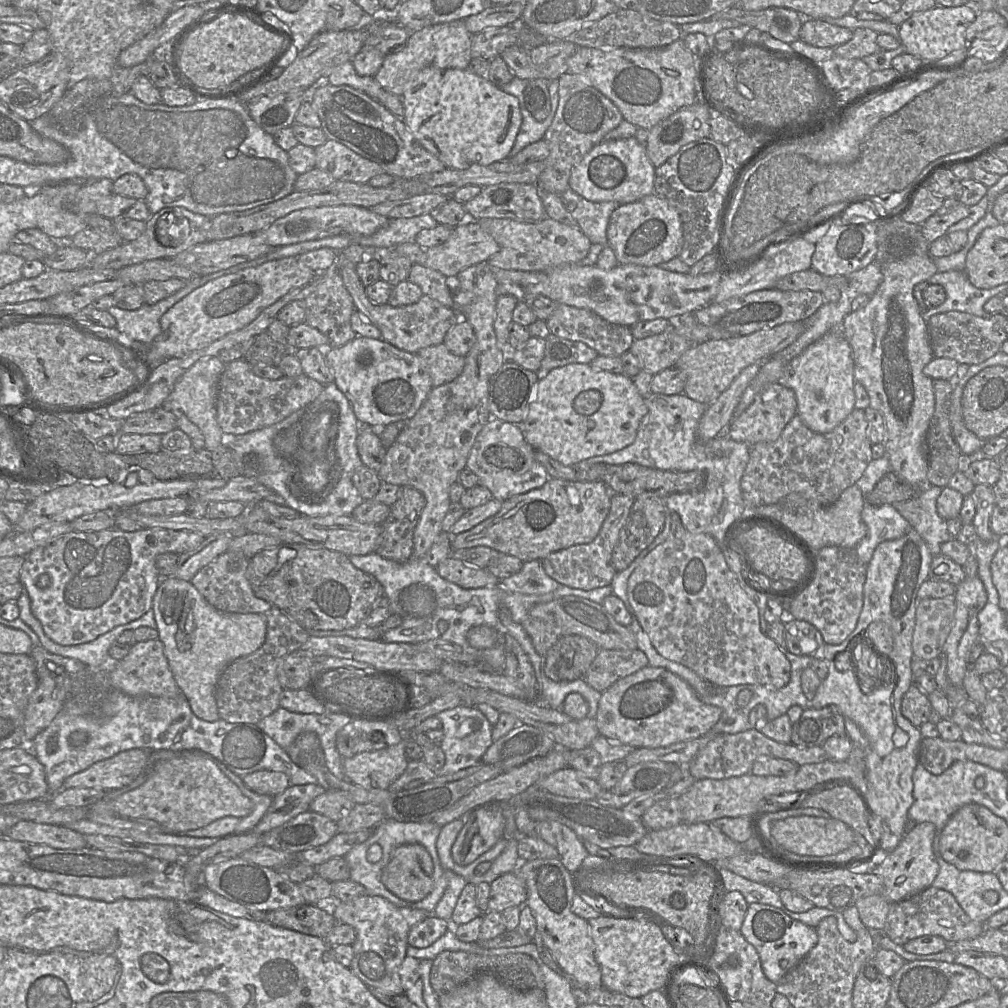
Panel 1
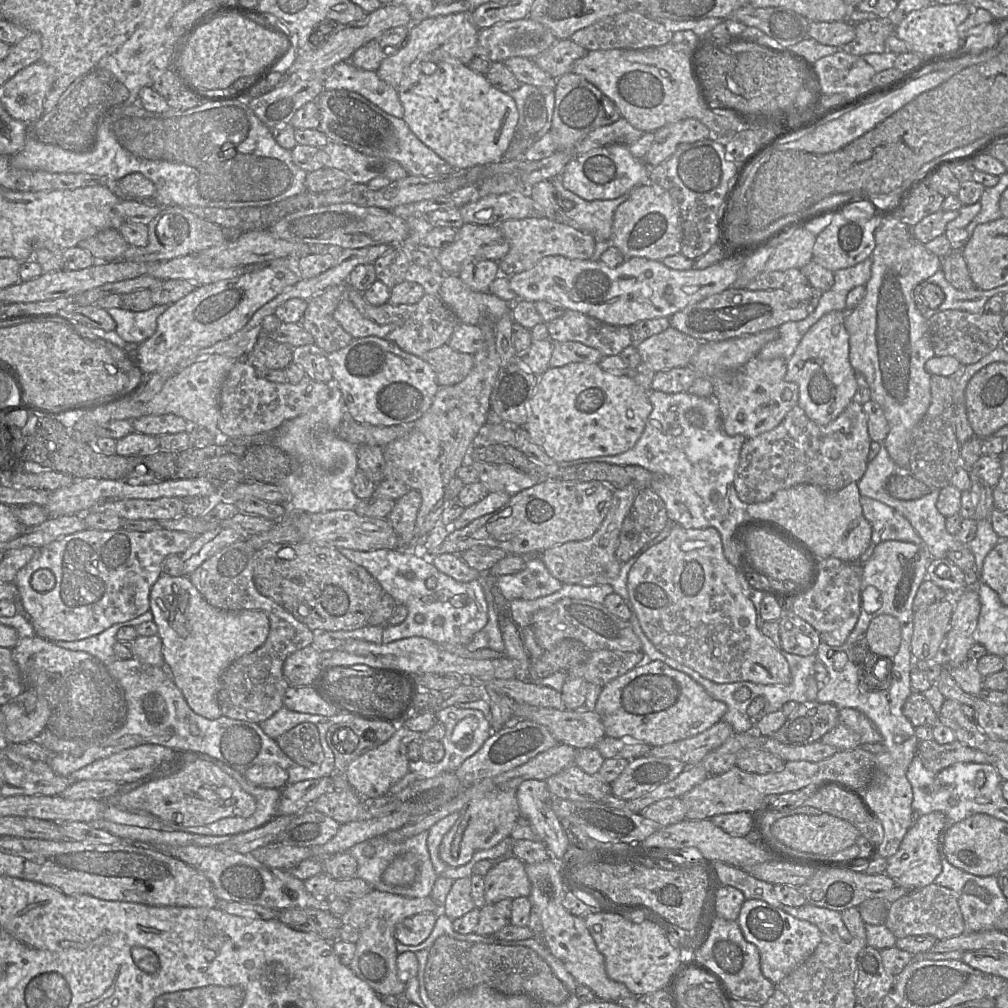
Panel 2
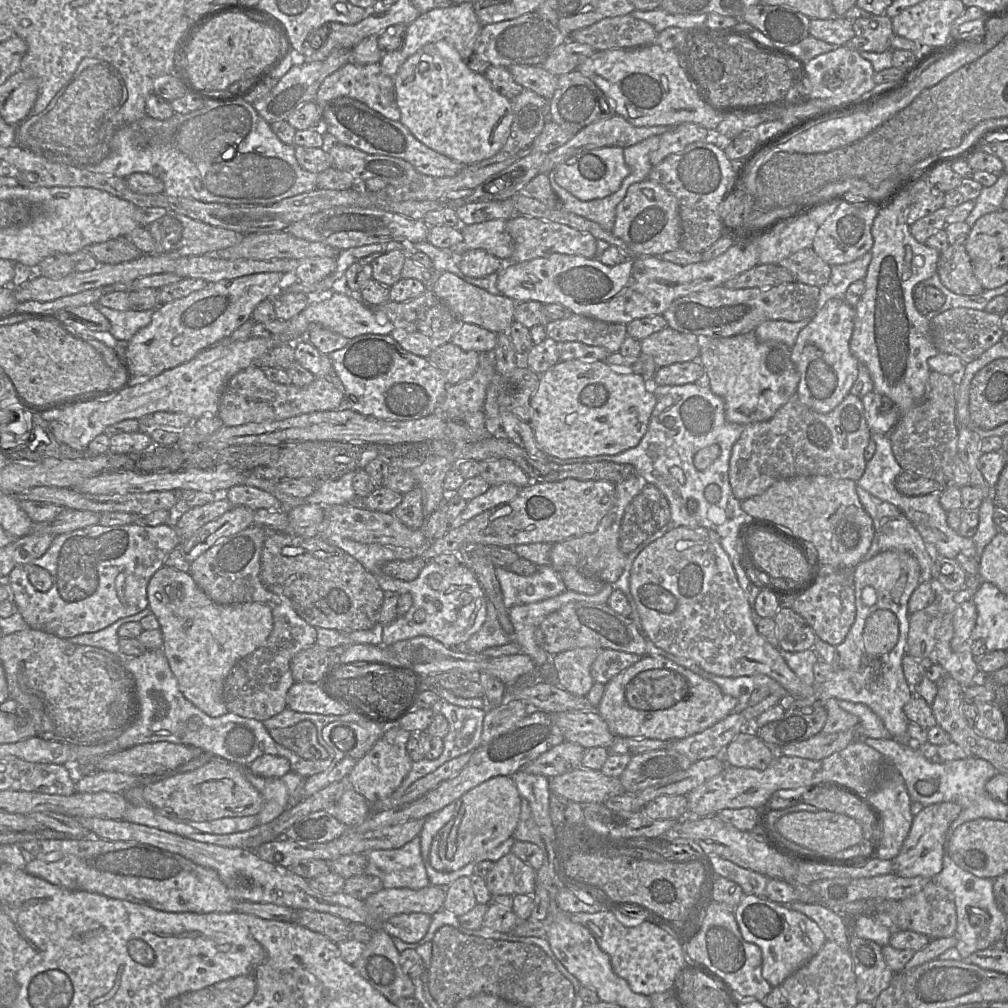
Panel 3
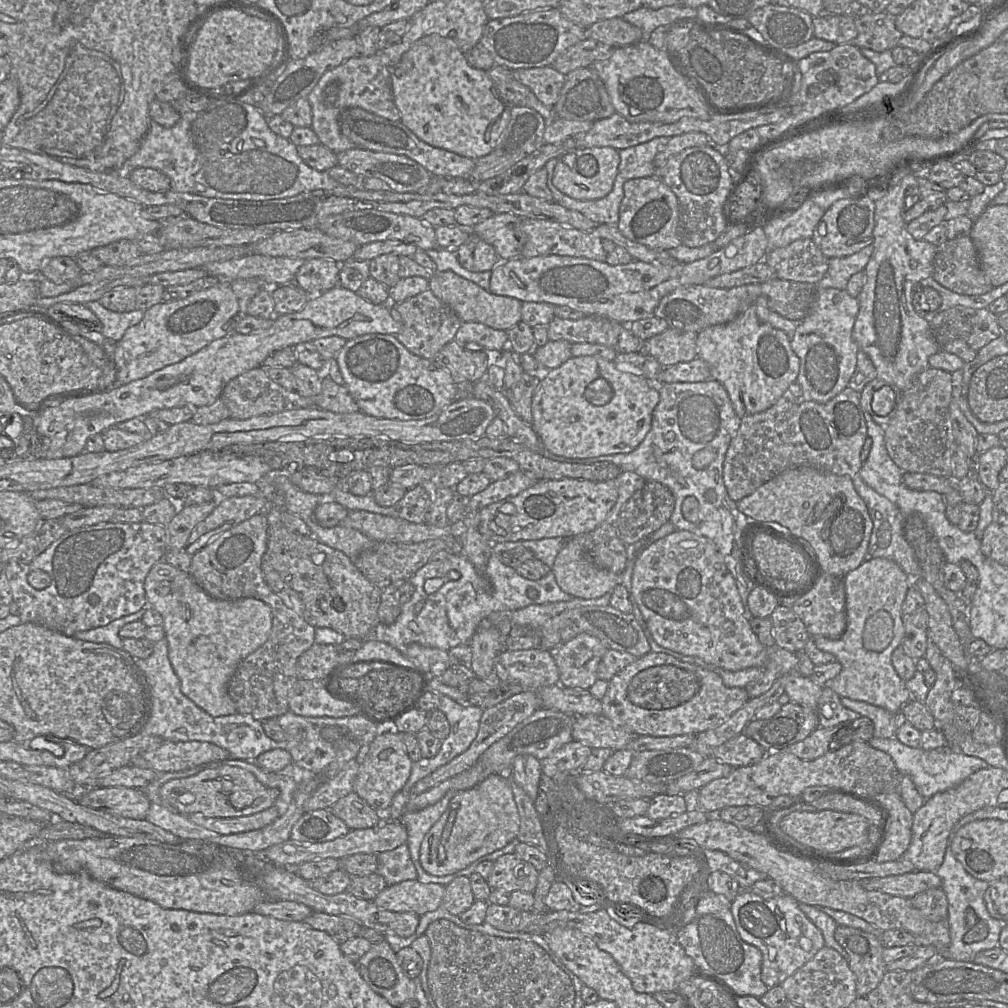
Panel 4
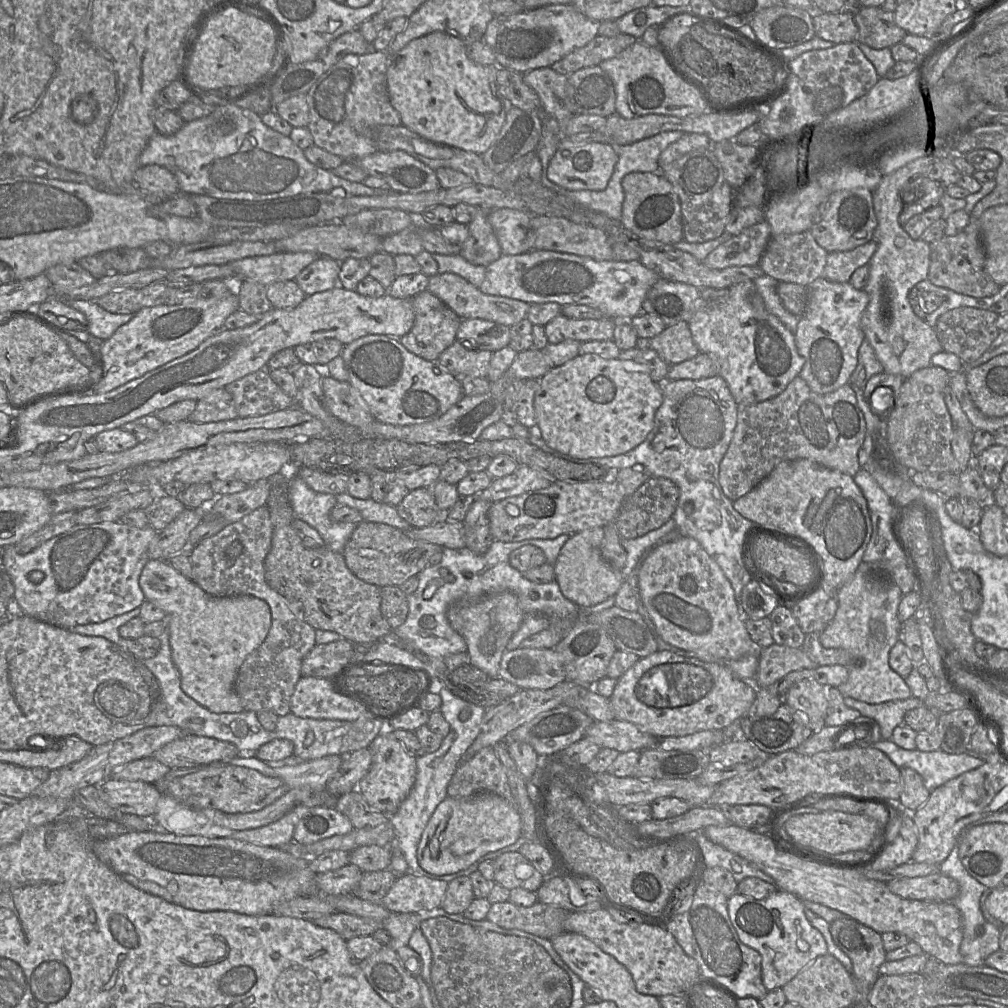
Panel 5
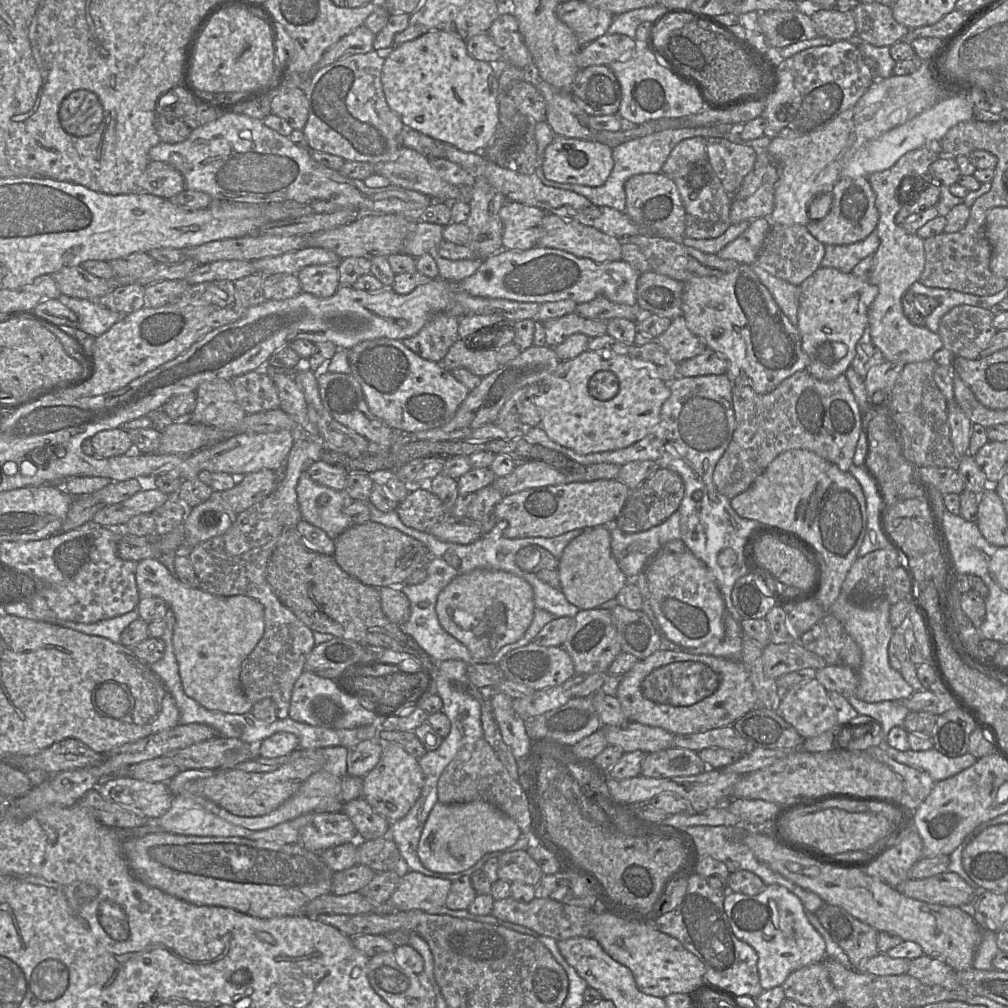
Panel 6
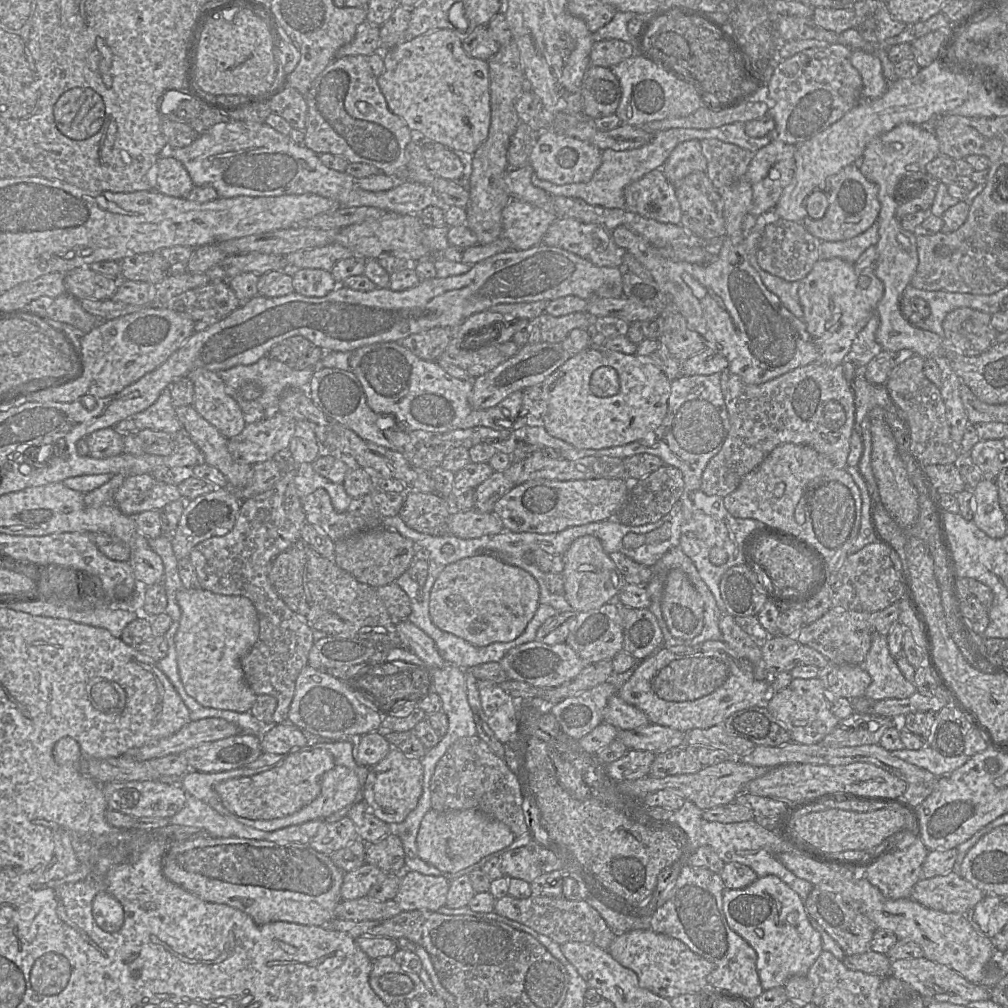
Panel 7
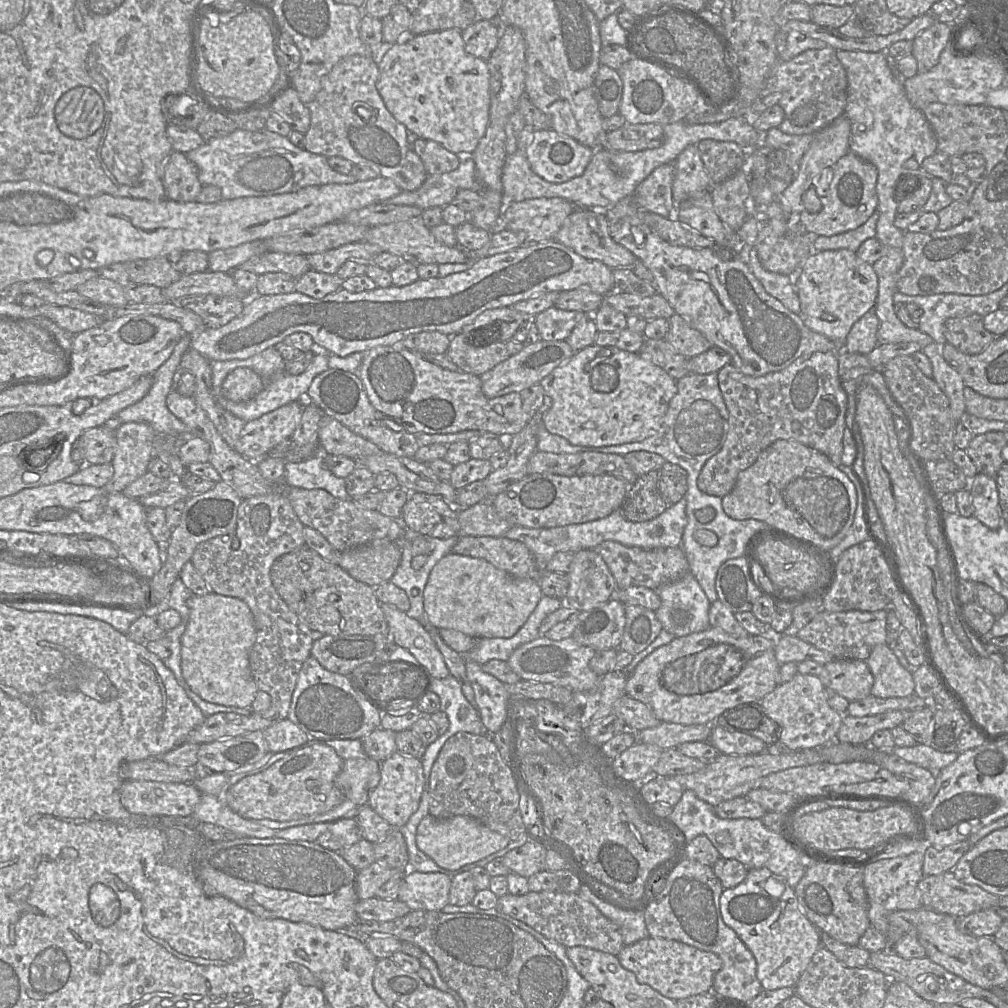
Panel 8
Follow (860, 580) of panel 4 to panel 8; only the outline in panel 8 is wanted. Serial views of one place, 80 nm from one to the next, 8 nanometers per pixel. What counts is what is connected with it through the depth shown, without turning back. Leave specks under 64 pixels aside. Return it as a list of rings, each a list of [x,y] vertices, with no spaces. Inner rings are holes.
[[[876,645],[866,659],[873,676],[871,695],[879,698],[907,697],[915,692],[913,672],[904,668],[889,645]]]

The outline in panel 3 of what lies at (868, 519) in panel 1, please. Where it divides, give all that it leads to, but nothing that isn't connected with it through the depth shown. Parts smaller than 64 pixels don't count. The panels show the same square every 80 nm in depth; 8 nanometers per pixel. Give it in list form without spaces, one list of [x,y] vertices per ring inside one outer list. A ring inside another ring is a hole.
[[[858,485],[857,493],[862,506],[872,518],[875,530],[871,546],[863,560],[869,560],[887,550],[905,551],[912,554],[917,559],[921,569],[922,580],[932,580],[931,570],[935,555],[908,518],[895,505],[873,496]]]

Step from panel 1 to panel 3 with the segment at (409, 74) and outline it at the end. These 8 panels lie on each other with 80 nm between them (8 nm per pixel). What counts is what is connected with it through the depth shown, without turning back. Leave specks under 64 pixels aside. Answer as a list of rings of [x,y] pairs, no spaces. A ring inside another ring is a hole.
[[[465,2],[446,8],[435,8],[422,13],[407,26],[402,47],[382,55],[379,62],[381,70],[385,75],[393,78],[400,66],[410,56],[423,46],[440,40],[448,42],[456,49],[461,58],[466,61],[475,51],[475,42],[481,29],[482,25],[476,16],[473,3]]]

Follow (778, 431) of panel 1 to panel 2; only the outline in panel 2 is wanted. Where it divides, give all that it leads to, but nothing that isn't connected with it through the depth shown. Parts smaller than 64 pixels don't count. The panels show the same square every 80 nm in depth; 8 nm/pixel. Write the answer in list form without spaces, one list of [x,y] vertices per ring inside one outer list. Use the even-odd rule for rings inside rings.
[[[755,357],[737,371],[719,372],[711,378],[714,388],[712,398],[718,403],[723,429],[728,435],[743,435],[748,439],[769,432],[776,428],[790,410],[798,405],[799,386],[785,380],[787,362],[788,360],[782,358],[762,360]]]

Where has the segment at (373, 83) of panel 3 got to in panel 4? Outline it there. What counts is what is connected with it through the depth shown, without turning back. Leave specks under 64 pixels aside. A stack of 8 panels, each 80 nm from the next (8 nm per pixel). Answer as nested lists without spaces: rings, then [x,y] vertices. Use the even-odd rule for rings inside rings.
[[[380,53],[350,58],[325,72],[308,94],[307,100],[312,110],[311,128],[320,144],[334,153],[357,148],[356,144],[341,132],[339,115],[347,108],[358,107],[390,121],[401,120],[400,112],[394,103],[390,68]]]

